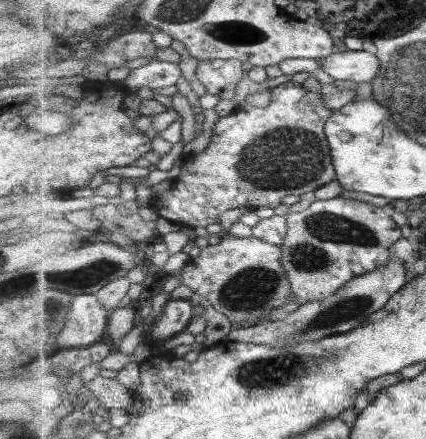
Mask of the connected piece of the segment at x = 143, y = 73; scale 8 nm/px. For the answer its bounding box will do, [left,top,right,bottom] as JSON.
[122,59,184,93]

